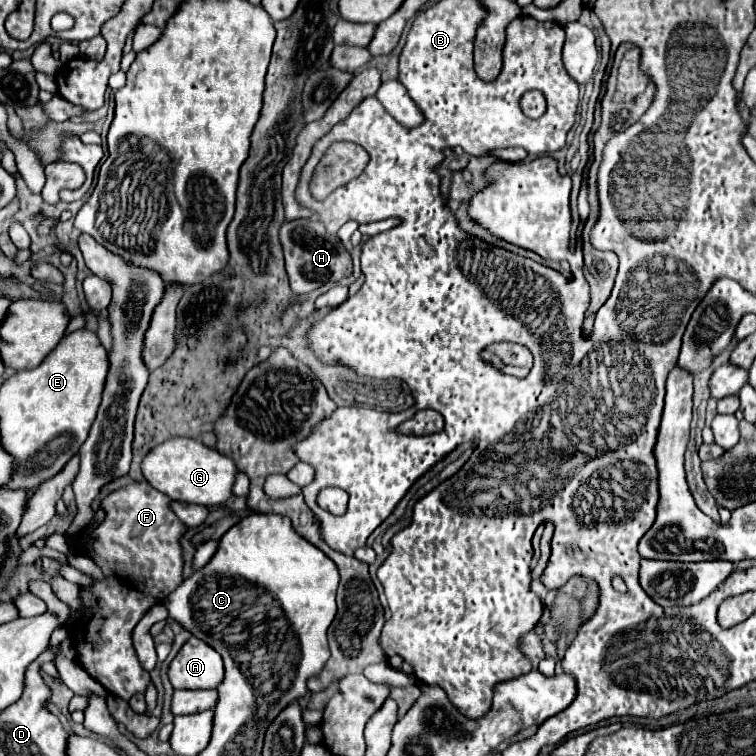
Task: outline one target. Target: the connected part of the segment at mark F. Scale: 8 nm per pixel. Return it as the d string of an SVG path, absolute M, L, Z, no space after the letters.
M146 481L132 483L120 491L110 493L102 507L106 511L106 519L94 529L92 537L94 543L86 551L96 565L104 571L106 581L96 581L90 589L82 589L82 601L86 607L90 607L82 619L82 629L76 637L76 651L78 661L84 665L90 677L94 677L98 683L102 683L112 695L118 695L122 699L130 699L134 693L144 693L150 675L140 665L138 655L132 647L132 629L142 619L142 615L154 607L156 603L164 601L180 583L182 583L182 551L180 551L180 537L184 533L184 523L170 511L168 507L170 499L164 493L158 493L152 489Z

